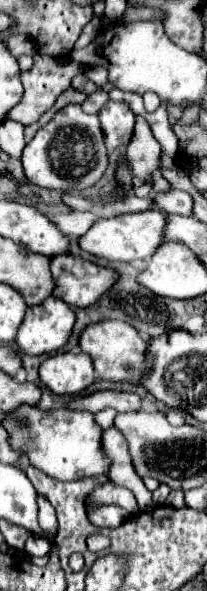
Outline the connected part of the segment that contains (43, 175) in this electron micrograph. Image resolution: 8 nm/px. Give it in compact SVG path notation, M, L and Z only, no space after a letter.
M69 104L57 112L49 124L39 128L35 138L23 148L23 170L29 182L61 192L91 188L107 170L109 158L97 114L85 114L81 104Z

